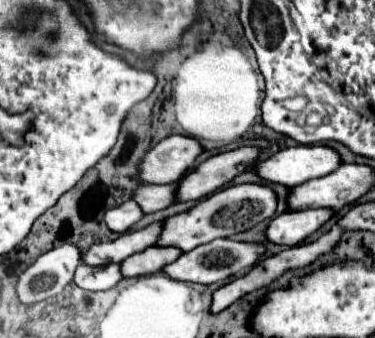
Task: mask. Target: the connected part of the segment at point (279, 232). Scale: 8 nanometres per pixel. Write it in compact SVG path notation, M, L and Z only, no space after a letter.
M315 208L315 210L291 210L271 220L267 226L267 240L273 244L285 244L285 246L297 246L307 236L317 232L331 216L335 216L335 210Z

